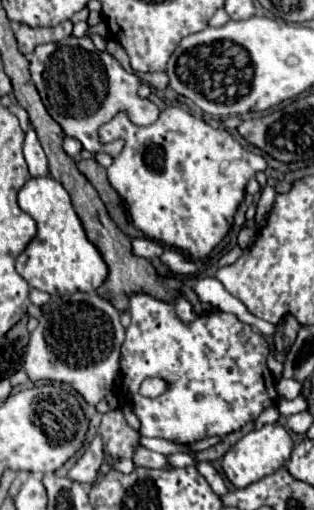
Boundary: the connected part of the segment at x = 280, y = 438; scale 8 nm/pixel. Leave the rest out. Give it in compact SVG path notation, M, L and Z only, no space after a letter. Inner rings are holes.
M270 424L262 426L260 430L248 432L244 438L240 438L222 458L222 470L226 478L236 486L236 488L246 488L252 482L258 482L260 478L276 472L278 468L284 466L284 462L290 458L292 452L292 440L290 434L280 426L280 424Z

